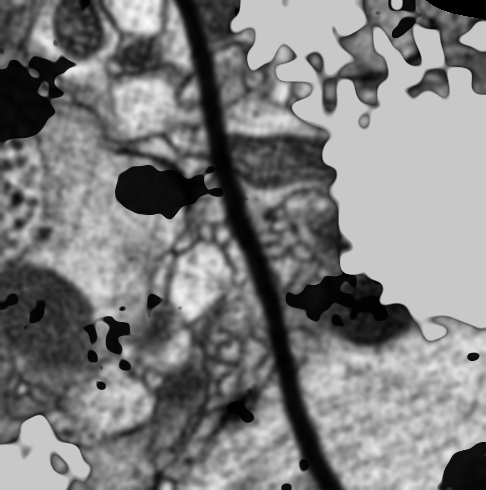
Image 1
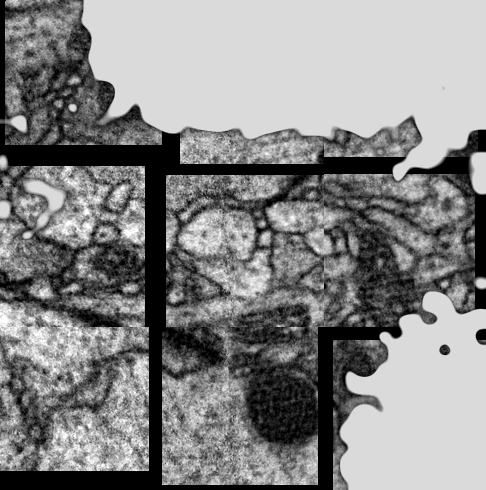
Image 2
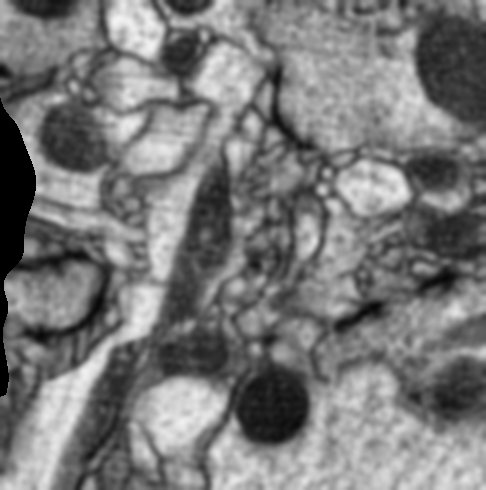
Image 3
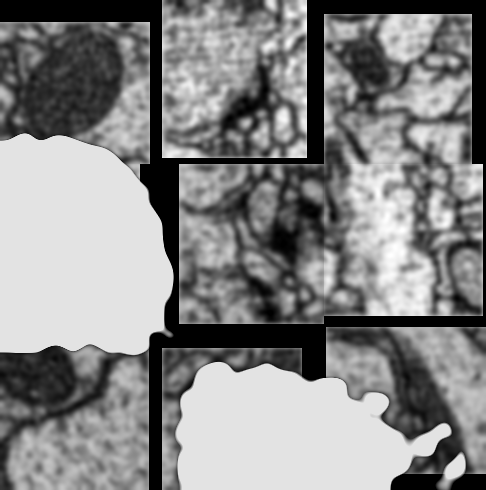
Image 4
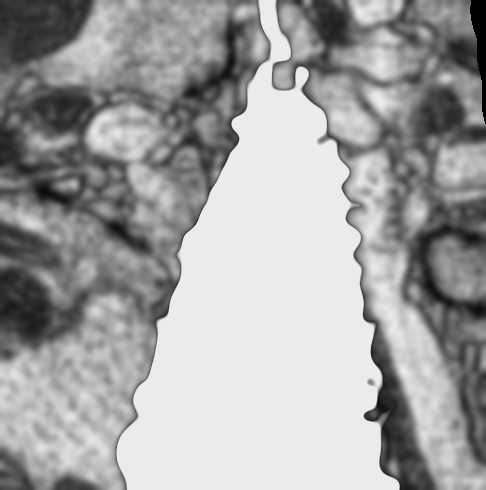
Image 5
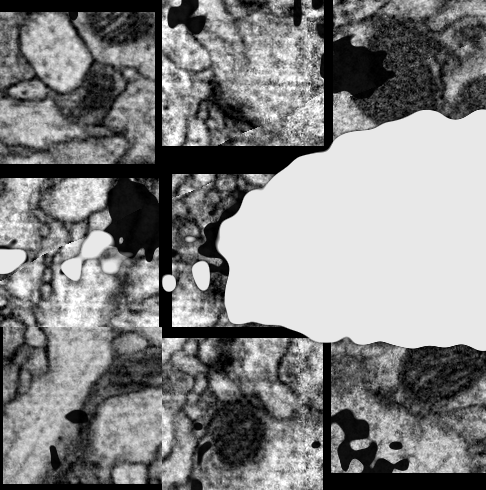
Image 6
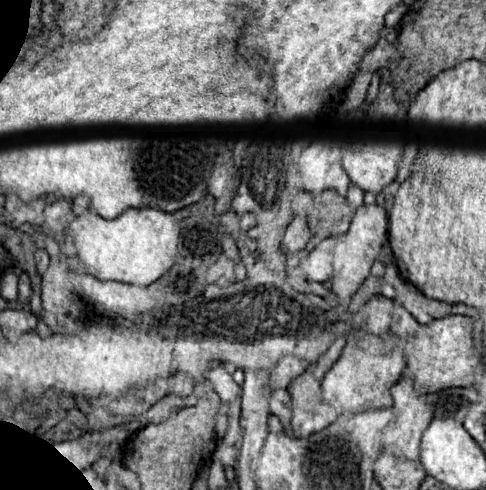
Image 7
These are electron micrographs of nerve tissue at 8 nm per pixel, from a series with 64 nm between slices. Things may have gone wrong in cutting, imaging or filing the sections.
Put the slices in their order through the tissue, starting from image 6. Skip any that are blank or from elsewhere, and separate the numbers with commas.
6, 4, 5, 3, 1, 7, 2

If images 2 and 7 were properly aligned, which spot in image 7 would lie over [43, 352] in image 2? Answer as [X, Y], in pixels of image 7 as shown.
[307, 14]

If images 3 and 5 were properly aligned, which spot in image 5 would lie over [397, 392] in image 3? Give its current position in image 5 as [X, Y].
[80, 311]

